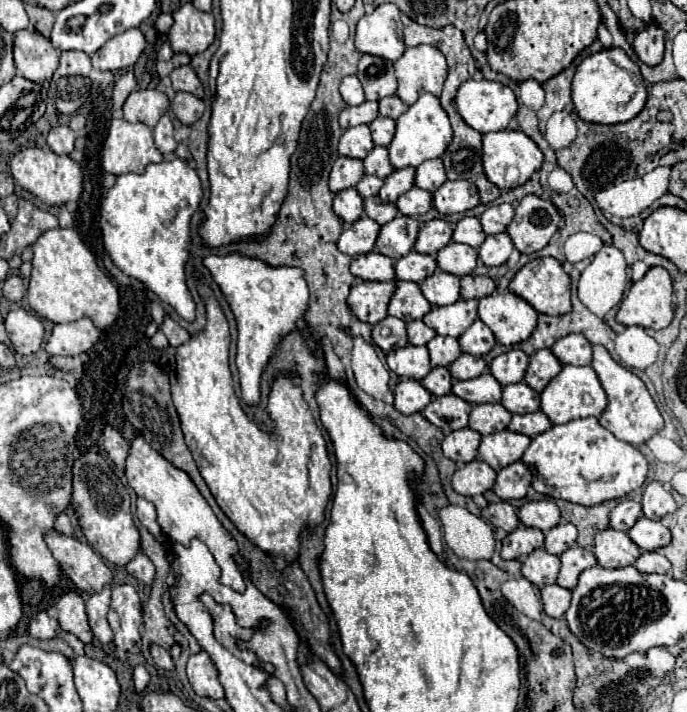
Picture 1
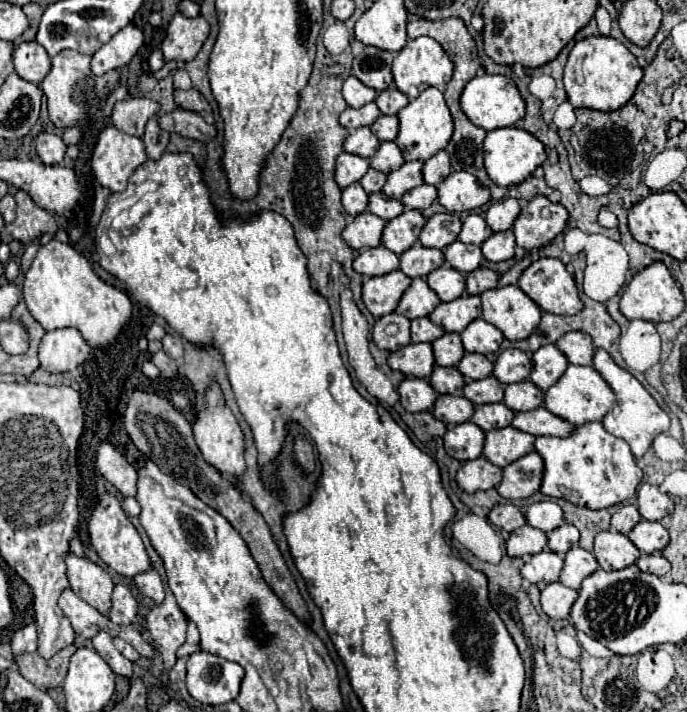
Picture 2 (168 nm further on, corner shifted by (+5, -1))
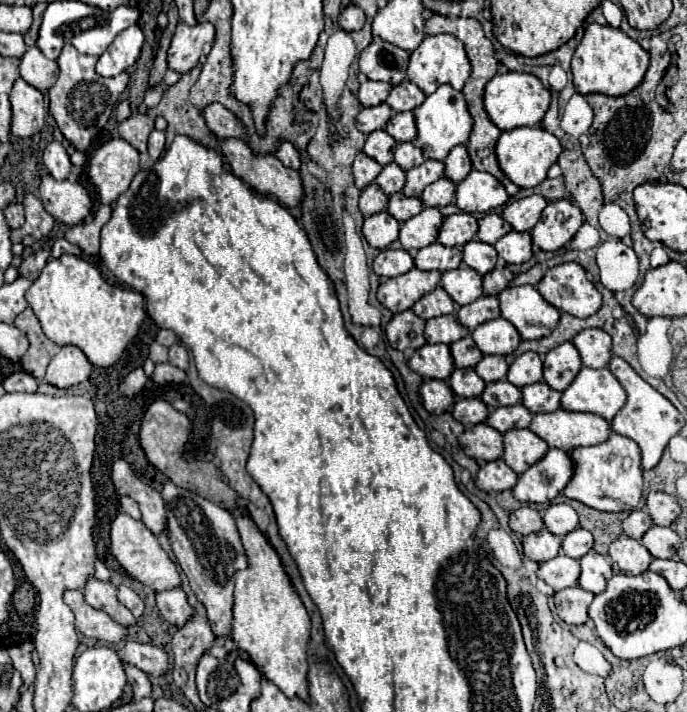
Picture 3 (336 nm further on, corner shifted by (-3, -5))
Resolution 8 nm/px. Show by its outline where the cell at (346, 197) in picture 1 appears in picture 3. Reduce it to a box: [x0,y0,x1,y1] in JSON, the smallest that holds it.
[360,184,388,216]

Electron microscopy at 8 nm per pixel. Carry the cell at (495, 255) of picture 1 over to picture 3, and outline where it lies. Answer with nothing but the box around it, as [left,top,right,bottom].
[496,232,532,264]

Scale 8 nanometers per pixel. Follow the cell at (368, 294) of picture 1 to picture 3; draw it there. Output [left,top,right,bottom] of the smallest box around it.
[378,268,440,314]

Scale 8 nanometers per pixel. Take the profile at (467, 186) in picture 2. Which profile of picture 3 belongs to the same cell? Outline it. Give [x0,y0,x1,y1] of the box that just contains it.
[456,170,508,214]

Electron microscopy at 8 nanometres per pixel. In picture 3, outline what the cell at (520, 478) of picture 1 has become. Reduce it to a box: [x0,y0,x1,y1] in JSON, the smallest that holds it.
[514,450,574,504]

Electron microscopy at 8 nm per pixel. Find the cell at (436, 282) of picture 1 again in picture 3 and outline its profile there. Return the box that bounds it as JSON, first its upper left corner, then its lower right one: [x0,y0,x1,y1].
[440,264,482,306]

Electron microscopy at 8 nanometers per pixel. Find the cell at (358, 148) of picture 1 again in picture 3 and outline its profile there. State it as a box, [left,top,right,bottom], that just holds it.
[364,130,396,166]

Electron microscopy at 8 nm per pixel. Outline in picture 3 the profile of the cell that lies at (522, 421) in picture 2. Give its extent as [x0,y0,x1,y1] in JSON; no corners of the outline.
[530,408,610,448]

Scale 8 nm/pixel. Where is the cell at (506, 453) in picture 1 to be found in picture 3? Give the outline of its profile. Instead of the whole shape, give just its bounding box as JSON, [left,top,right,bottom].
[504,430,548,474]

